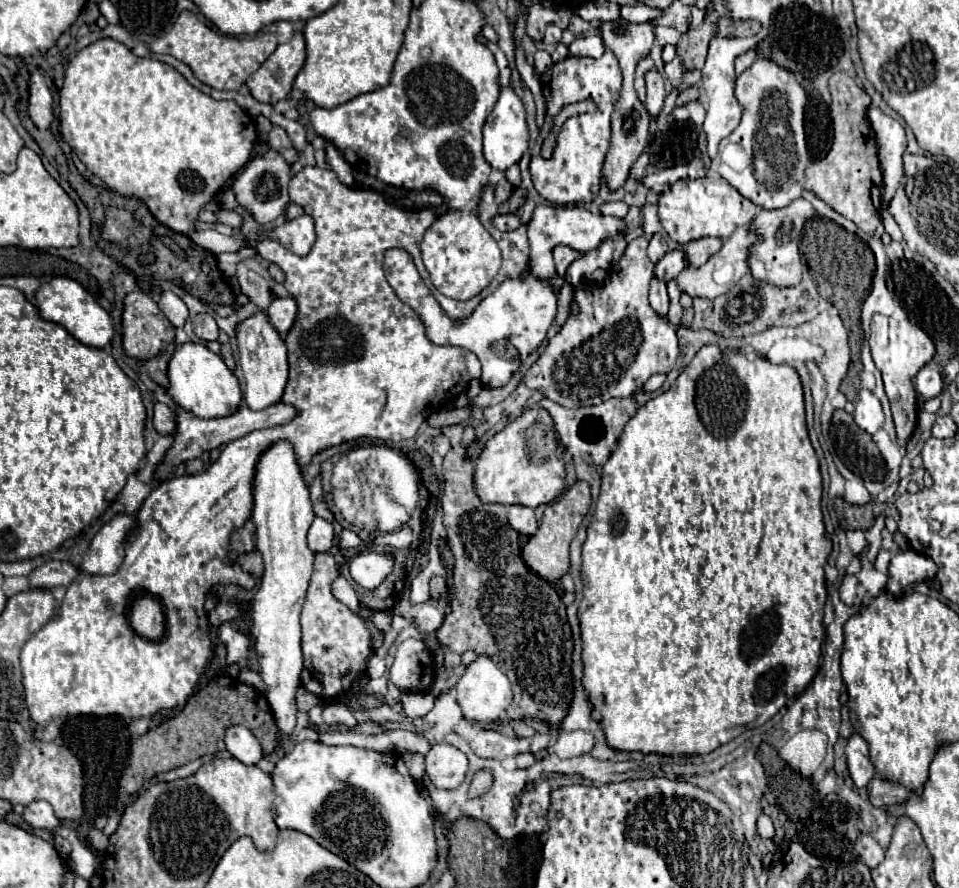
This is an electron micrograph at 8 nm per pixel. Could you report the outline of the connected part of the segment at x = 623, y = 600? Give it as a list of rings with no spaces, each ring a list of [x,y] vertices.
[[[706,345],[666,393],[642,405],[624,425],[618,447],[602,467],[602,491],[582,545],[580,575],[584,597],[578,607],[584,665],[582,687],[588,693],[594,713],[600,715],[600,727],[606,733],[608,747],[664,757],[708,755],[744,729],[764,725],[812,685],[826,637],[822,623],[828,597],[824,563],[832,551],[832,541],[822,523],[820,495],[822,477],[806,431],[802,385],[798,373],[788,365],[772,365],[762,357],[748,361],[738,351]]]

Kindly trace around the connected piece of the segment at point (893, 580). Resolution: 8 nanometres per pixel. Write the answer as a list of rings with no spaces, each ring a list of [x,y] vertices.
[[[916,551],[900,553],[890,563],[890,579],[888,579],[886,589],[890,593],[894,593],[894,595],[900,595],[914,581],[922,581],[922,579],[934,577],[936,571],[938,571],[938,567],[930,557],[920,555]]]

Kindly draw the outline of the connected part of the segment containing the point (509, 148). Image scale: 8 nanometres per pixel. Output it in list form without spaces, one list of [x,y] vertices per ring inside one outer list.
[[[504,87],[500,99],[486,119],[484,125],[484,157],[492,169],[506,171],[510,165],[518,163],[528,149],[528,125],[526,125],[526,109],[522,99],[512,91],[512,87]]]

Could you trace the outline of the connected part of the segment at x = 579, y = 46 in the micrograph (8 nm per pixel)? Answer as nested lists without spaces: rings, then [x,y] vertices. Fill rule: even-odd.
[[[600,35],[594,37],[578,37],[572,45],[570,45],[570,55],[578,55],[578,57],[600,57],[604,53],[604,41]]]

